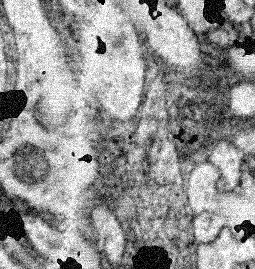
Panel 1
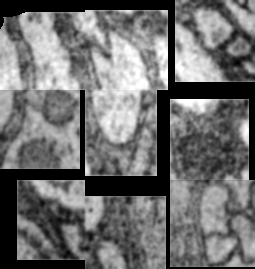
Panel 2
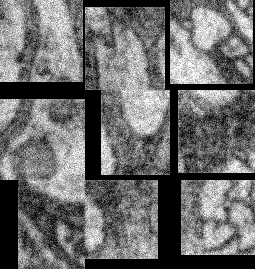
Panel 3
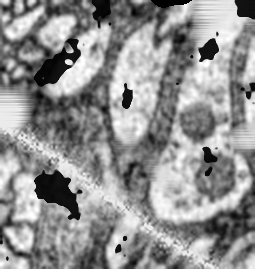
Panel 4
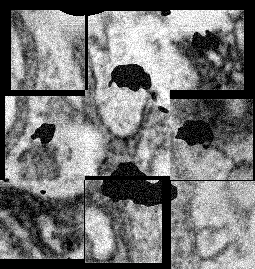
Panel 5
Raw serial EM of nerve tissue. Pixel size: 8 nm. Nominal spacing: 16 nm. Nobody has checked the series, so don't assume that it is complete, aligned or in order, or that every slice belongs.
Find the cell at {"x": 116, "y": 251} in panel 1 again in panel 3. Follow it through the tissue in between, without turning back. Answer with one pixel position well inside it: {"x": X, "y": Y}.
{"x": 87, "y": 213}

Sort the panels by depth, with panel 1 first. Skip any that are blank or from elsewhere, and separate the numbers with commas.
1, 4, 2, 5, 3

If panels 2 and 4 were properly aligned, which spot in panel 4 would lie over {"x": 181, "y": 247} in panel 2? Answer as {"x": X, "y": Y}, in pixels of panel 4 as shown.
{"x": 58, "y": 237}

